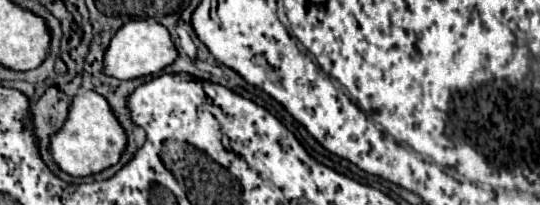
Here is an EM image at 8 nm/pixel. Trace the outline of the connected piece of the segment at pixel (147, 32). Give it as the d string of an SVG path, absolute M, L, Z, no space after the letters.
M131 20L131 22L125 22L113 34L107 46L107 54L103 56L103 74L119 80L141 78L149 74L159 74L165 66L173 64L175 58L177 58L177 48L165 26L153 20Z

